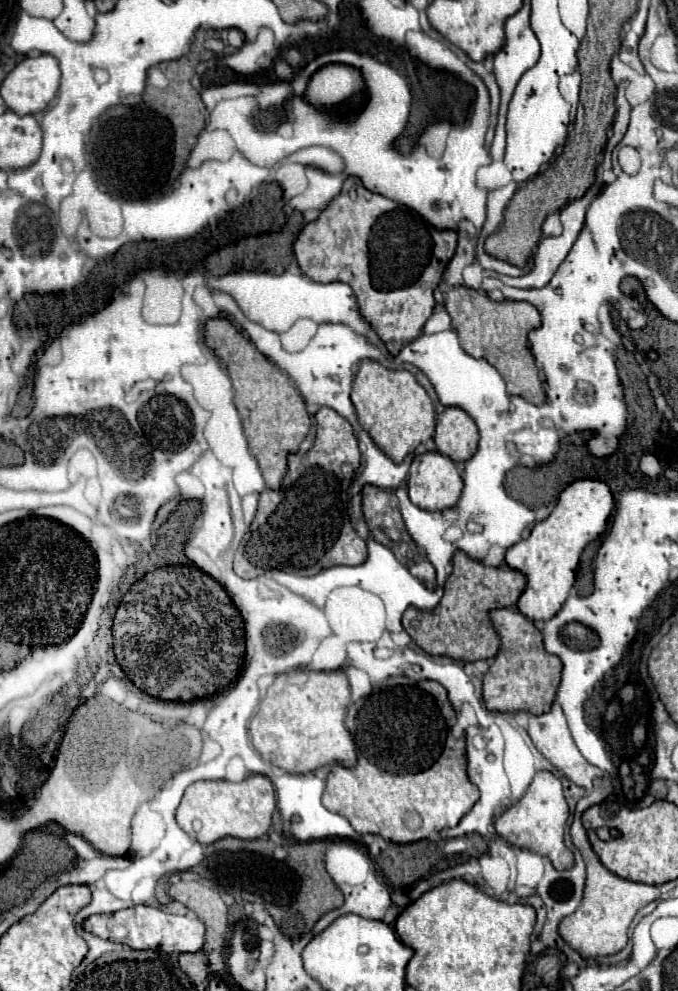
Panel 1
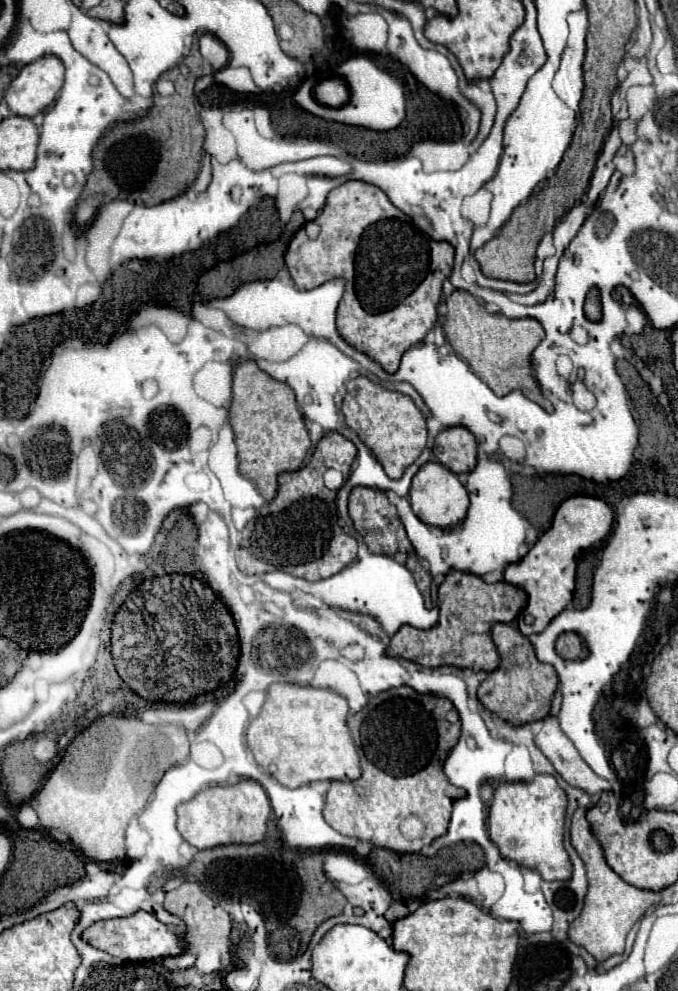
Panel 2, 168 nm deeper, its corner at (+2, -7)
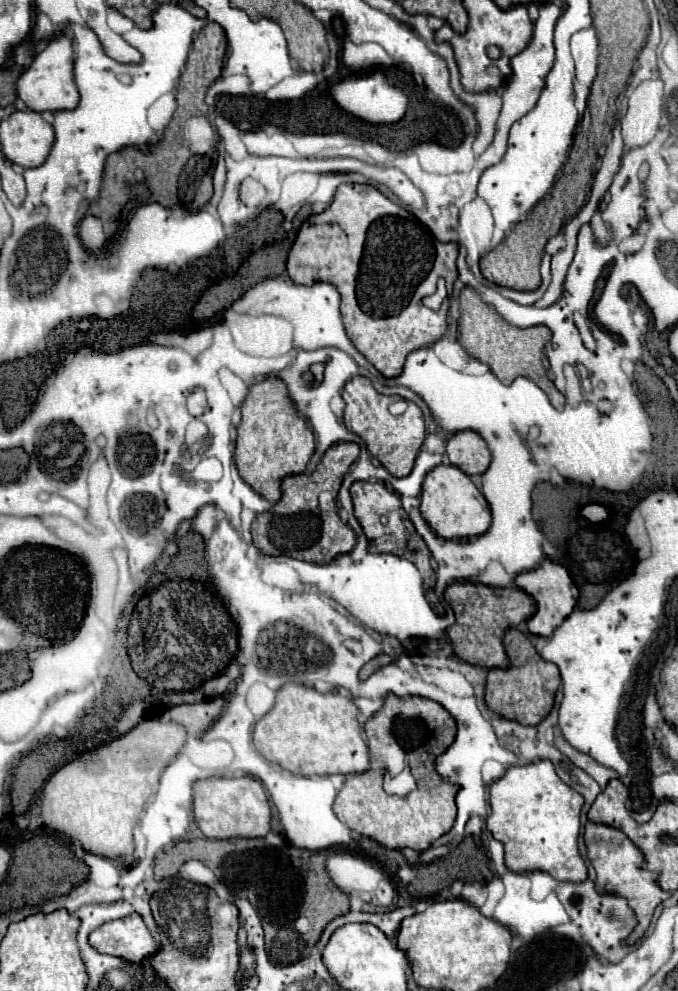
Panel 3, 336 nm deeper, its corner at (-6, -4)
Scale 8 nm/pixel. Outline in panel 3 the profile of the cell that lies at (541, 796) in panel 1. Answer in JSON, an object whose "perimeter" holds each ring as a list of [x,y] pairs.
{"perimeter":[[[551,760],[511,766],[491,784],[491,816],[487,828],[505,846],[505,866],[511,872],[547,872],[557,882],[587,880],[587,866],[579,856],[577,838],[583,796],[571,790],[555,772]]]}

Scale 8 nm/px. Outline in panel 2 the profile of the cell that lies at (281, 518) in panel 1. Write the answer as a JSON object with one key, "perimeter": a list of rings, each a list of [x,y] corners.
{"perimeter":[[[329,431],[317,443],[315,453],[305,467],[281,473],[277,497],[271,503],[263,505],[243,529],[243,533],[249,533],[249,555],[255,555],[259,561],[267,563],[267,567],[283,569],[307,581],[331,577],[349,563],[353,563],[357,559],[357,541],[347,535],[337,523],[335,497],[333,493],[323,489],[323,471],[329,467],[339,471],[351,471],[355,455],[357,449],[349,439],[345,439],[337,431]]]}

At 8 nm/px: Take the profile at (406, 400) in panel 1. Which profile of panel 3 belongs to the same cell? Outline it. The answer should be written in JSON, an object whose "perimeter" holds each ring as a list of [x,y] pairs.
{"perimeter":[[[355,376],[345,384],[343,400],[345,400],[345,410],[343,410],[345,426],[363,438],[363,442],[367,444],[367,450],[381,462],[381,466],[387,472],[391,472],[397,478],[409,476],[409,472],[413,468],[413,460],[417,458],[417,452],[427,436],[421,410],[413,402],[409,402],[409,406],[403,414],[393,416],[389,412],[389,406],[393,402],[397,402],[397,398],[375,392],[369,378],[365,378],[365,376]]]}

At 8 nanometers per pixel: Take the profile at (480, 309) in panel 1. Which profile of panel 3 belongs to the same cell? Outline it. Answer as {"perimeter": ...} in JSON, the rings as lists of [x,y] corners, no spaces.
{"perimeter":[[[463,288],[461,296],[461,320],[459,320],[459,342],[479,362],[485,362],[491,372],[503,382],[511,384],[517,376],[525,376],[533,380],[551,400],[557,410],[563,410],[565,396],[553,386],[547,378],[547,370],[543,366],[543,346],[551,340],[551,330],[547,326],[533,326],[533,328],[515,328],[507,324],[493,308],[489,308],[473,288]]]}

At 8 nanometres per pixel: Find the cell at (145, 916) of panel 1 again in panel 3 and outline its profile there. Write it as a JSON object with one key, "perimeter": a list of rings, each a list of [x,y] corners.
{"perimeter":[[[139,914],[103,924],[101,928],[91,932],[89,944],[101,954],[119,956],[129,962],[141,962],[159,948]]]}

